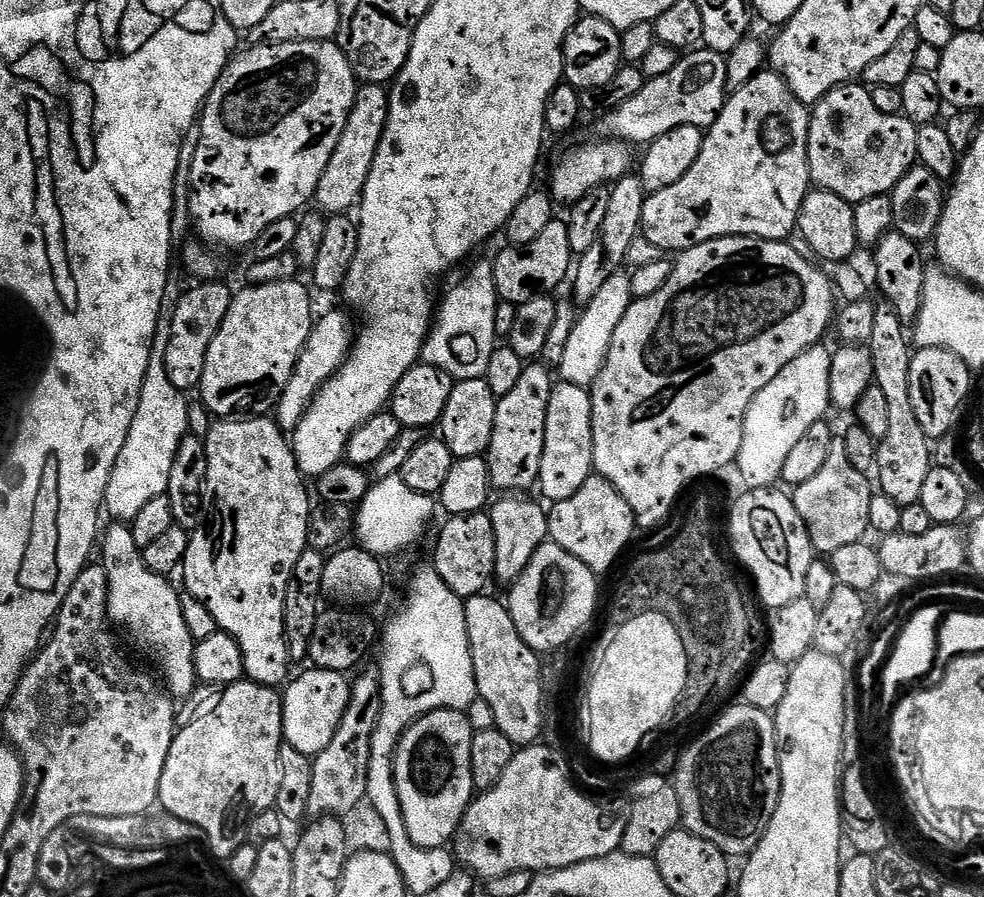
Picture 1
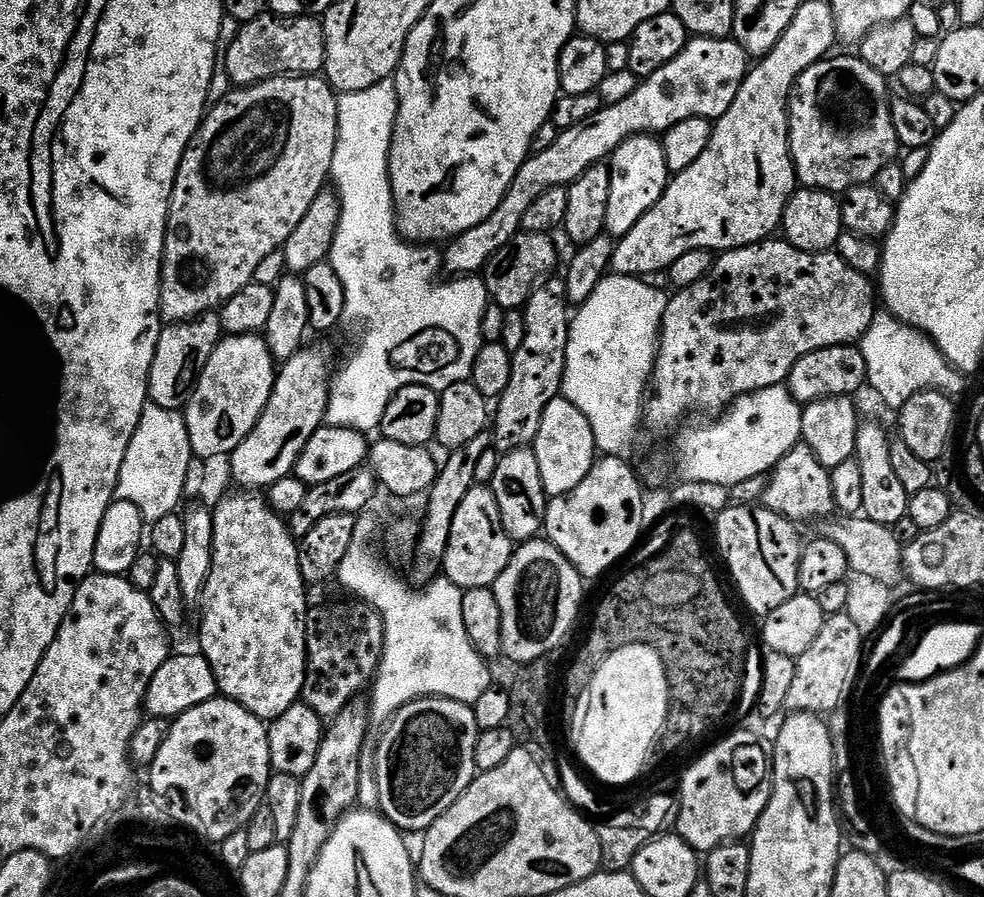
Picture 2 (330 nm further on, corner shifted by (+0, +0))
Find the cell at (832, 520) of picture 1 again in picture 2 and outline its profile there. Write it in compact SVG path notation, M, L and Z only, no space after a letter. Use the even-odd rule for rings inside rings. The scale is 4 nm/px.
M796 444L772 469L759 503L766 510L793 522L814 520L818 516L831 517L836 512L836 503L834 490L830 487L830 471L822 467L808 444Z

